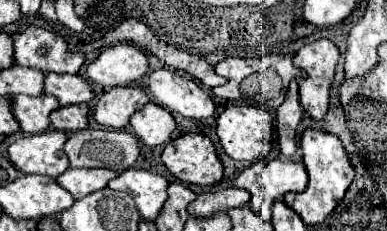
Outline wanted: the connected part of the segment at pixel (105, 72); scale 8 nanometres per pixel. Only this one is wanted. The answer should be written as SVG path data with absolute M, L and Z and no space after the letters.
M118 43L114 47L104 49L88 65L86 73L94 83L110 89L138 81L146 73L146 69L148 69L148 59L138 47L130 43Z

